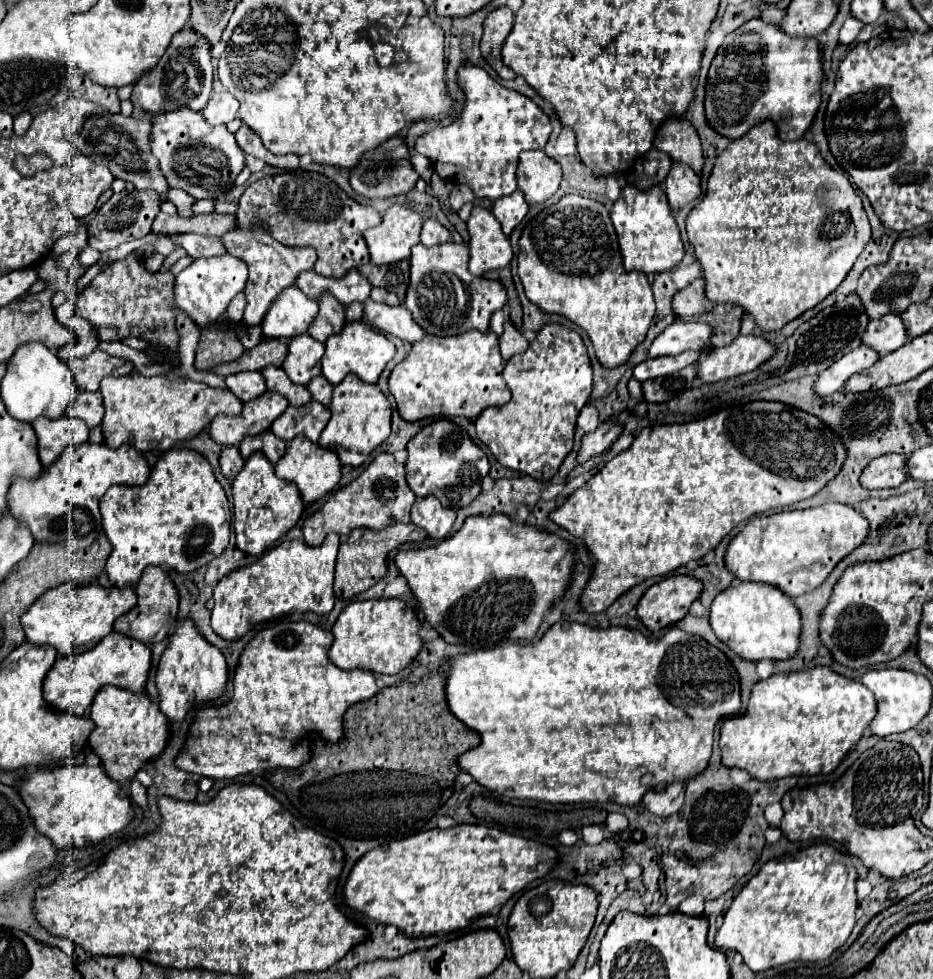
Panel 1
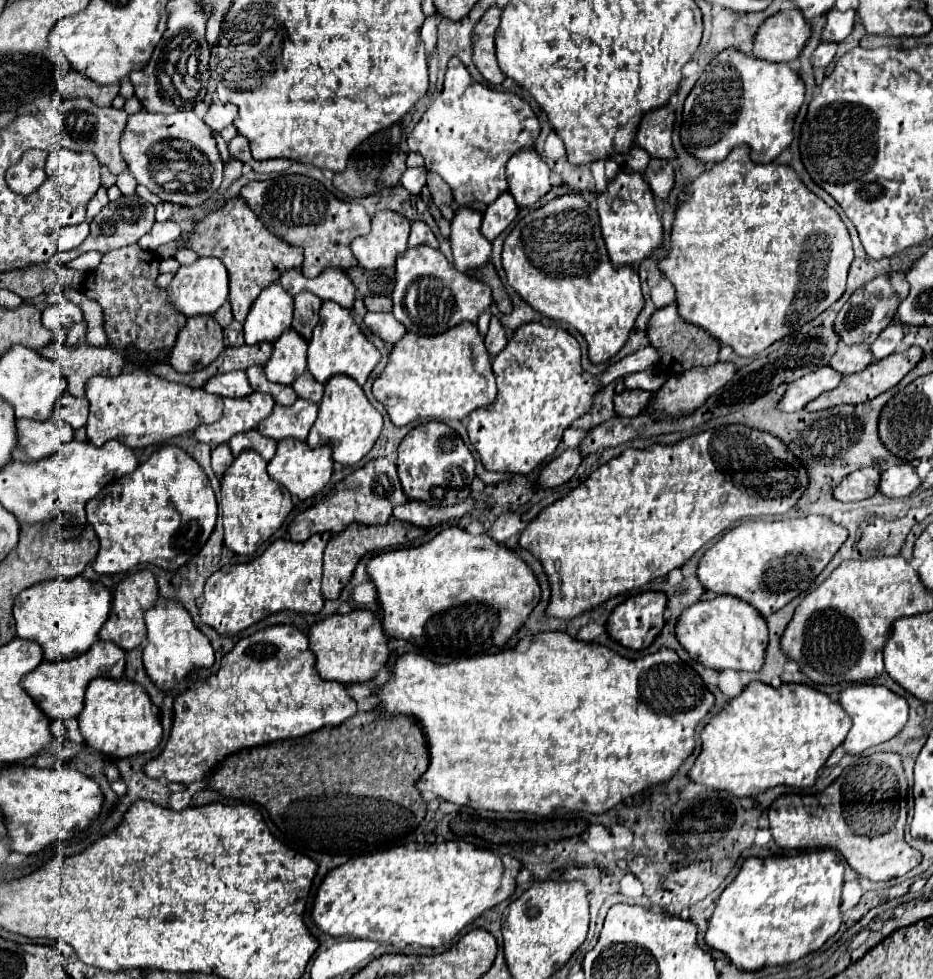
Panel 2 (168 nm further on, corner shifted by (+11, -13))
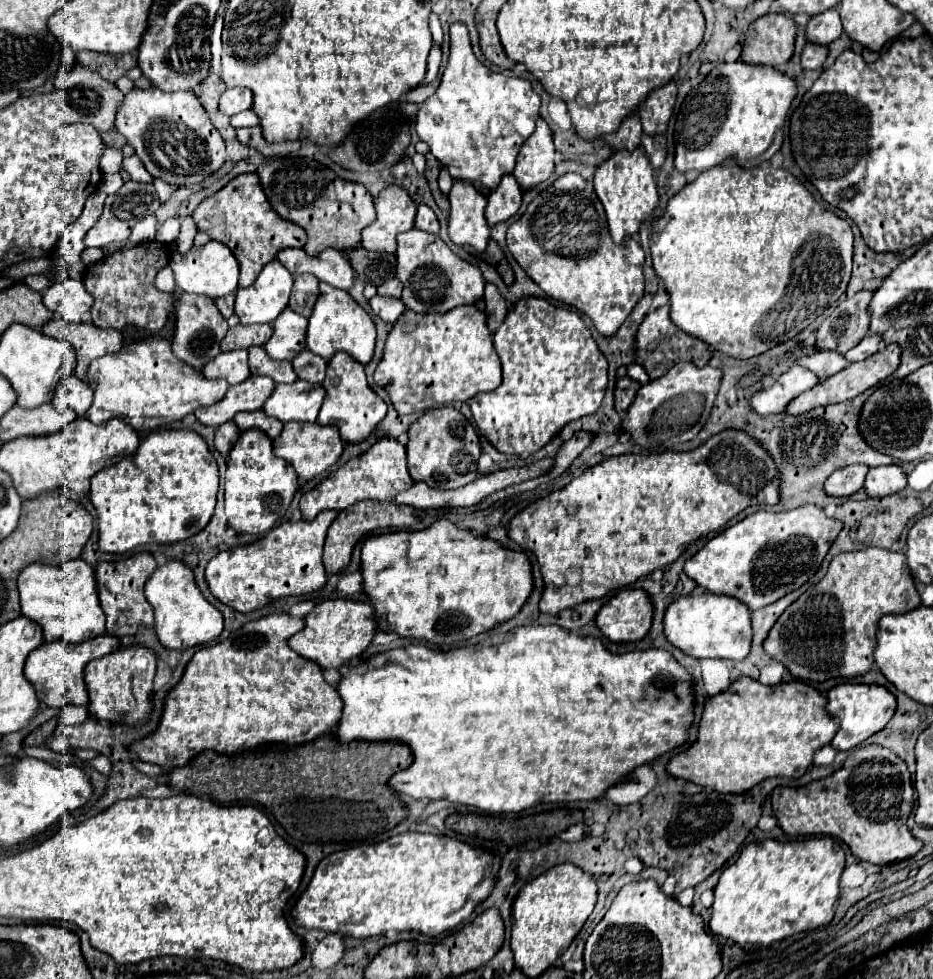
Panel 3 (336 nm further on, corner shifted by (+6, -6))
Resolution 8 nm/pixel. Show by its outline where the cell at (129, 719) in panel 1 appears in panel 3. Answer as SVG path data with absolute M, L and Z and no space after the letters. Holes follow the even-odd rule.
M121 646L105 658L91 660L85 666L85 684L89 692L89 714L107 722L147 722L151 712L151 692L157 658L147 646Z

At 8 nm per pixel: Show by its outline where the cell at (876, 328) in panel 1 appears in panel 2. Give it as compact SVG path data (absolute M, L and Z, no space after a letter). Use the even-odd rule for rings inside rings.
M840 343L840 349L836 351L836 357L832 357L832 367L844 375L858 373L866 369L874 361L870 345L844 345Z

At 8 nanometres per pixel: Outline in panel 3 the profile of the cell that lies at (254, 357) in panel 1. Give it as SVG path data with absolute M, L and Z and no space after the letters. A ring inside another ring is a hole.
M237 324L235 328L229 328L227 336L221 340L221 350L237 350L237 348L249 348L249 346L265 346L265 342L271 336L269 324Z

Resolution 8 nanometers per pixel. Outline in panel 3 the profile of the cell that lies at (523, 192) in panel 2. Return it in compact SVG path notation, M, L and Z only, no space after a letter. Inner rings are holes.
M539 118L535 132L531 134L529 142L525 142L525 146L521 146L519 156L517 156L513 176L517 178L519 186L523 190L527 190L527 188L547 180L553 172L553 156L555 156L555 148L553 148L551 130L549 130L547 122L543 118Z

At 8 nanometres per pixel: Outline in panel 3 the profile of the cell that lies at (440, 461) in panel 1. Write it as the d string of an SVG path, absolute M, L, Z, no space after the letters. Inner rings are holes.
M437 408L425 412L409 428L407 464L415 482L425 482L431 488L451 490L461 488L477 478L477 460L481 454L479 436L471 422L455 408Z

